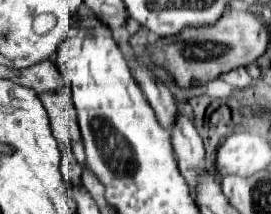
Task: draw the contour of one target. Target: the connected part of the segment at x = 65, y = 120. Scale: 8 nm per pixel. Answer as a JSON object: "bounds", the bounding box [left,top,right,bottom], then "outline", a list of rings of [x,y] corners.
{"bounds":[39,87,81,145],"outline":[[[63,87],[61,95],[39,95],[39,99],[49,115],[53,135],[69,145],[81,143],[77,115],[75,115],[75,107],[73,107],[69,89]]]}

